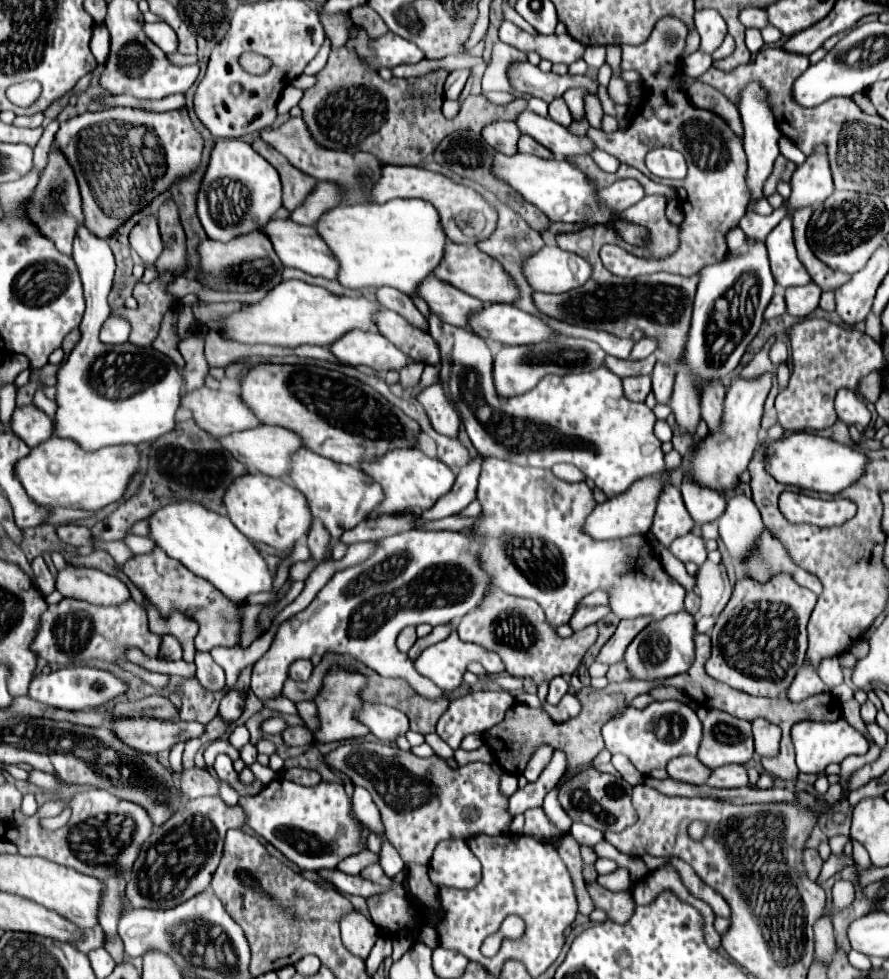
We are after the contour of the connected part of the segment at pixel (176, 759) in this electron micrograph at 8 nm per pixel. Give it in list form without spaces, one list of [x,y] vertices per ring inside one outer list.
[[[184,743],[174,745],[172,751],[170,751],[170,767],[178,775],[182,775],[182,771],[184,771],[184,767],[182,767],[182,751],[184,751]]]

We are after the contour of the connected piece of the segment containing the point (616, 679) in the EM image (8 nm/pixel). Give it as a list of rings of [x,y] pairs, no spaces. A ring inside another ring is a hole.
[[[624,661],[612,665],[612,667],[608,669],[608,673],[606,673],[606,679],[608,679],[610,683],[622,683],[622,681],[628,681],[628,679],[630,679],[630,673],[628,673]]]

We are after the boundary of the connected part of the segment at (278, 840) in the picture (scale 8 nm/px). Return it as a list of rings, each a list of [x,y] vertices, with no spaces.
[[[274,779],[270,785],[266,785],[258,795],[254,797],[242,797],[240,805],[244,807],[248,815],[248,825],[262,835],[268,843],[272,843],[278,851],[282,851],[292,863],[296,863],[300,869],[318,871],[318,869],[336,869],[340,861],[344,861],[350,855],[358,855],[360,851],[366,851],[366,839],[370,835],[370,829],[362,825],[352,815],[350,797],[346,795],[342,783],[332,781],[320,781],[318,785],[306,787],[288,779]]]

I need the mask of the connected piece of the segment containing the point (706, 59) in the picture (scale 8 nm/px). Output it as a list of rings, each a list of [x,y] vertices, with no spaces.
[[[702,49],[690,53],[684,59],[684,73],[688,73],[688,77],[694,77],[694,79],[698,79],[710,67],[712,67],[712,55],[710,53],[704,53]]]

